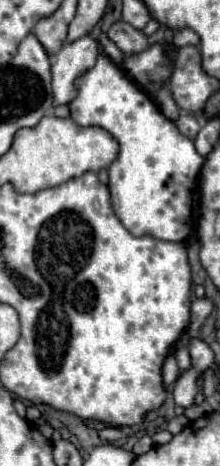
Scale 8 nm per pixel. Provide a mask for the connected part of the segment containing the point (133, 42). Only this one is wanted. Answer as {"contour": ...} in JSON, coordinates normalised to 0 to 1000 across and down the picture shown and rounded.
{"contour":[[[536,43],[500,56],[491,64],[491,77],[500,86],[573,116],[618,116],[618,112],[645,112],[673,103],[673,82],[645,64],[618,64],[609,56],[591,56],[582,47],[564,43]]]}

